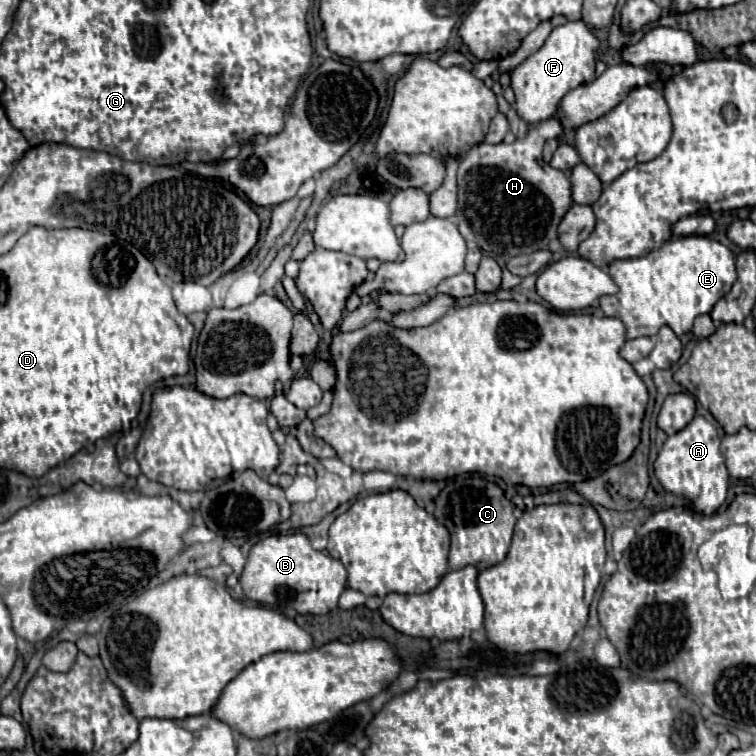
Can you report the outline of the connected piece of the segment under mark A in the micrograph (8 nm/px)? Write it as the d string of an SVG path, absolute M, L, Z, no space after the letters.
M696 415L682 431L670 435L658 451L654 461L654 475L666 491L692 501L696 511L704 515L716 513L728 491L728 471L720 453L720 437L716 427L702 415Z

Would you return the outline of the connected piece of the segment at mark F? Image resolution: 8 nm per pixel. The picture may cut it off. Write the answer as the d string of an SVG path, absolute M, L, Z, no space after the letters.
M568 21L560 27L554 27L544 45L526 57L512 73L512 89L516 95L516 111L518 115L528 121L530 125L550 119L558 111L560 99L570 91L594 79L594 65L596 65L596 51L598 51L598 37L594 31L582 21Z

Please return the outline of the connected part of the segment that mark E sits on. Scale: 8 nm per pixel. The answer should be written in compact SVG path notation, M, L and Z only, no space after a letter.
M700 235L670 239L660 249L656 249L640 259L614 261L608 269L608 273L612 275L612 279L620 287L620 291L610 297L600 297L600 309L604 311L606 317L616 317L624 323L628 339L636 339L636 337L644 337L644 335L652 337L658 333L658 329L662 325L668 325L678 337L692 331L694 319L698 315L710 313L712 307L716 305L716 301L720 297L724 297L736 281L736 265L734 265L732 251L726 245L718 243L716 239L700 237Z

